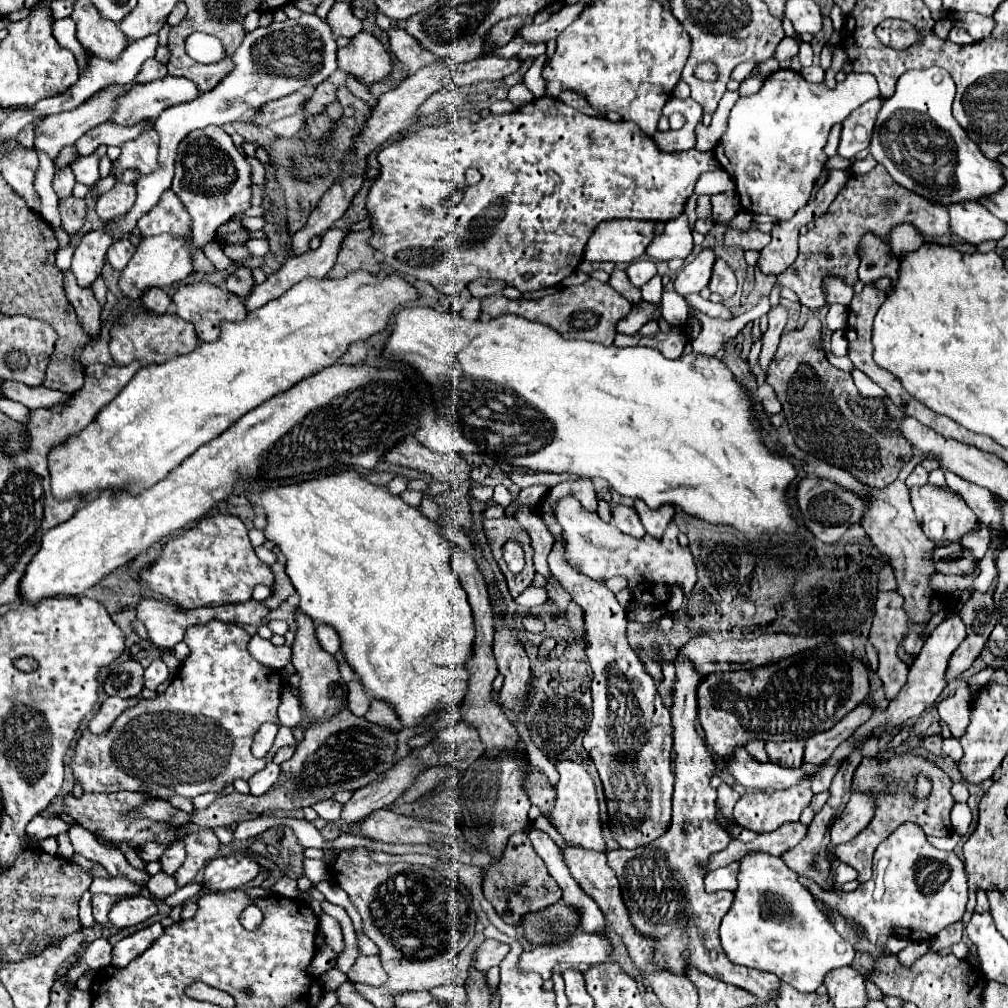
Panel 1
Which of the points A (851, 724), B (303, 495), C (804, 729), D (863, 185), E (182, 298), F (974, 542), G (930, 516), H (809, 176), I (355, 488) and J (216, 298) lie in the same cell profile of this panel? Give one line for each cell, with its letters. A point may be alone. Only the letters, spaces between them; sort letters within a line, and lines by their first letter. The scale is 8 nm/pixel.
A
B I
C
D
E J
F
G
H

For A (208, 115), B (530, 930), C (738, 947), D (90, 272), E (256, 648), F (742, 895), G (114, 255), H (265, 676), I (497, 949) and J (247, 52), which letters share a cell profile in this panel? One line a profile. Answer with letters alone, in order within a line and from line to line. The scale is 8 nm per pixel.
A J
B
C F
D
E
G
H
I

